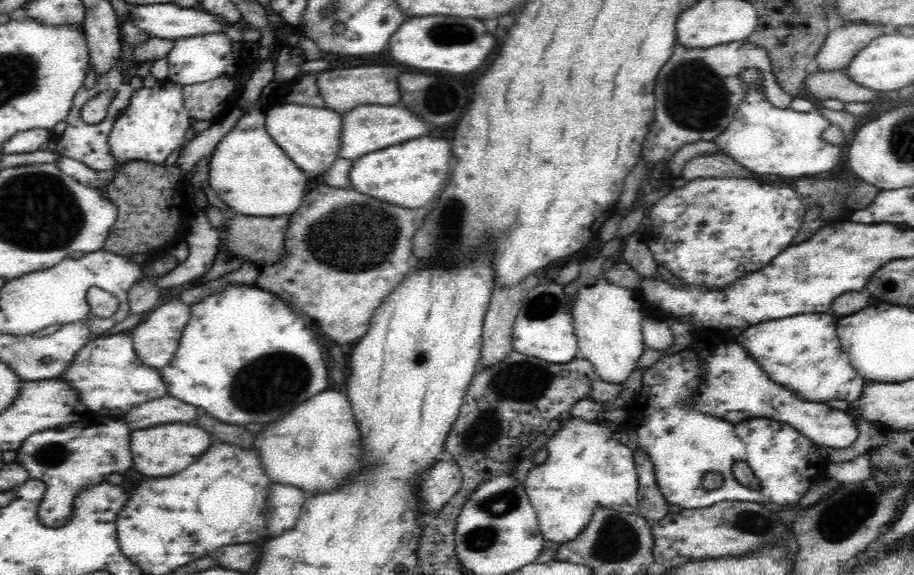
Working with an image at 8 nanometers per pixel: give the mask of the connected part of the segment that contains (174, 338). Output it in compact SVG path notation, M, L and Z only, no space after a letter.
M176 297L170 298L169 302L160 304L148 313L132 333L133 348L140 362L155 369L161 369L170 363L178 351L183 331L190 318L190 307Z

